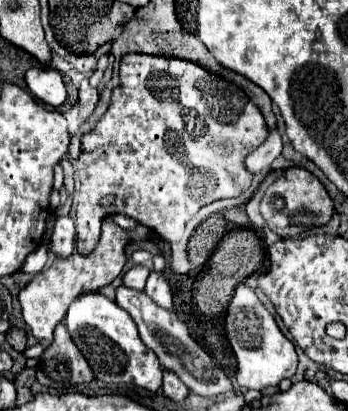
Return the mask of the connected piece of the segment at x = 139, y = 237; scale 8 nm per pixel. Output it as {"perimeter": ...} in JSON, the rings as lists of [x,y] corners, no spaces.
{"perimeter":[[[104,220],[102,224],[102,234],[100,240],[96,244],[96,248],[90,254],[80,254],[75,249],[70,255],[70,260],[58,260],[44,270],[42,274],[36,274],[32,278],[32,282],[20,290],[18,300],[22,306],[22,318],[28,324],[32,336],[36,340],[44,340],[44,342],[52,342],[52,332],[56,328],[56,324],[60,324],[66,316],[66,310],[70,306],[70,302],[82,294],[82,292],[96,292],[102,286],[110,284],[124,268],[126,256],[124,256],[124,246],[134,240],[134,242],[144,242],[148,240],[150,230],[142,224],[138,224],[138,228],[134,232],[124,232],[120,226],[116,226],[112,220]]]}

